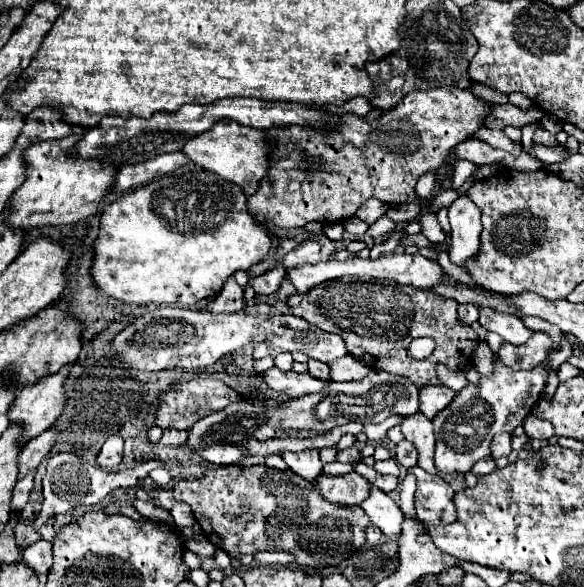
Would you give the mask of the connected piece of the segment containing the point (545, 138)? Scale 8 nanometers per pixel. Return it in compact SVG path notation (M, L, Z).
M537 129L533 141L539 143L539 145L547 145L547 147L557 147L557 145L559 145L557 139L555 139L555 135L551 135L551 133L545 131L545 129Z

